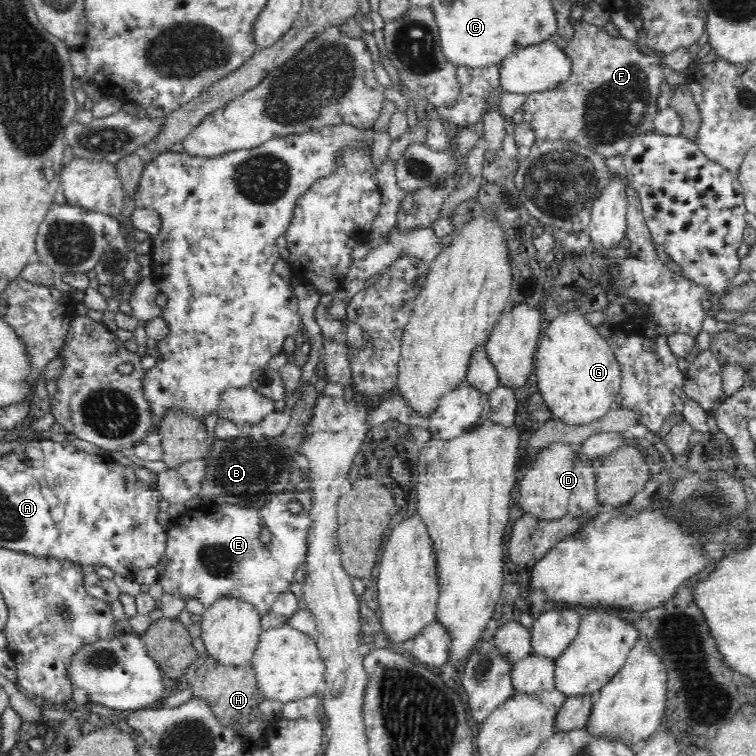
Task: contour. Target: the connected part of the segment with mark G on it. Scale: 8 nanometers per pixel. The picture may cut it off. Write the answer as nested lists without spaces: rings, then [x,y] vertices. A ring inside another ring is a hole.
[[[574,308],[570,312],[560,313],[550,321],[546,331],[540,335],[535,356],[538,390],[542,391],[554,419],[560,418],[569,424],[590,424],[603,418],[615,406],[615,398],[622,384],[620,363],[608,340],[592,322],[588,322],[583,311]]]

